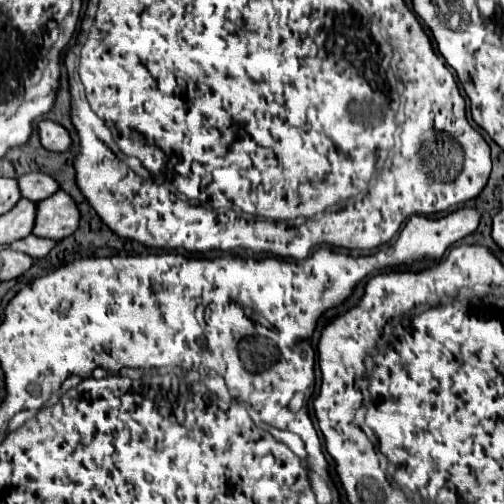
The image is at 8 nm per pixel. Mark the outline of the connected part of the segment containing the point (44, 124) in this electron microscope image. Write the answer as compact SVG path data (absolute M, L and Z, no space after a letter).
M42 120L38 124L38 132L40 132L42 146L50 152L66 152L72 146L72 138L70 138L68 130L56 122Z

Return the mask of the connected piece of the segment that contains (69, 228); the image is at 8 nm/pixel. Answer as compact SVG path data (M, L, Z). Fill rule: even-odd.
M58 190L54 196L38 202L36 214L36 236L50 238L50 240L64 240L78 230L80 224L80 210L70 194Z

